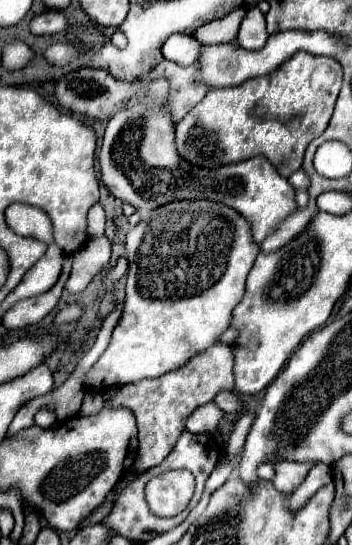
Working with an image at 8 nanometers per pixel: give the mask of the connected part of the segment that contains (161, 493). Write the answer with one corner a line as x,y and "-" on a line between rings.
188,470
164,472
146,484
144,494
152,514
176,516
194,496
194,476

